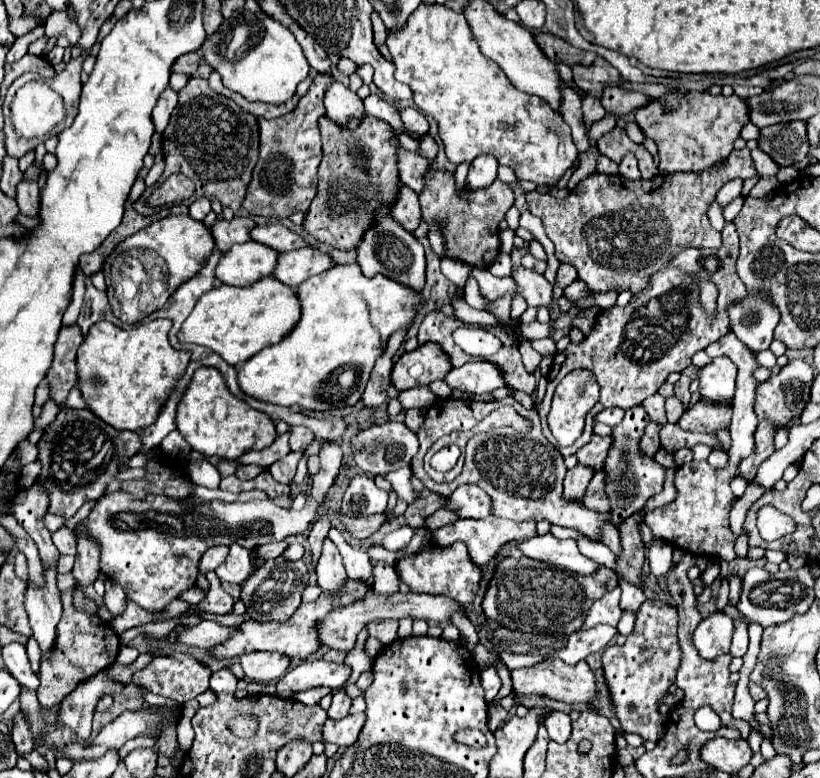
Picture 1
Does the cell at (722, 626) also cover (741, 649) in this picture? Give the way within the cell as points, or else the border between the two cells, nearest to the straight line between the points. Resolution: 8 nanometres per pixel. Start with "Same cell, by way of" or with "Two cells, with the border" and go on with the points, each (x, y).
Two cells, with the border (728, 653), (730, 650), (731, 641), (735, 630), (733, 620)

